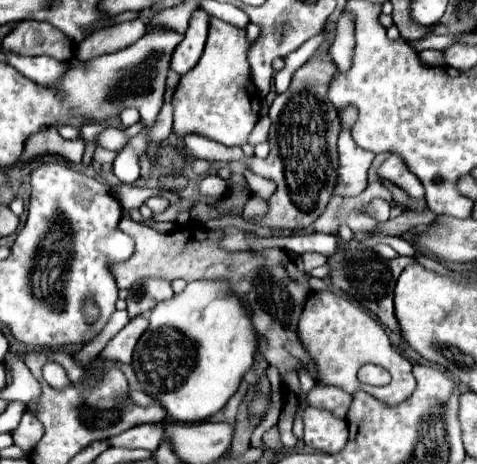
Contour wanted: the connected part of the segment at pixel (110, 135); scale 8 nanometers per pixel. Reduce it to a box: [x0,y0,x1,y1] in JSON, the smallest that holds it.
[96,127,128,151]

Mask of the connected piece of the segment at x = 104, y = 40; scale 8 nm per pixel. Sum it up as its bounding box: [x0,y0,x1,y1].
[76,19,146,59]

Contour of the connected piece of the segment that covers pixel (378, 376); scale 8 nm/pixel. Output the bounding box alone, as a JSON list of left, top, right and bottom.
[358,364,391,386]

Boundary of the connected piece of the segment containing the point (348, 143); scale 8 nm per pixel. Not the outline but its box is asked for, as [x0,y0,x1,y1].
[334,105,374,195]

